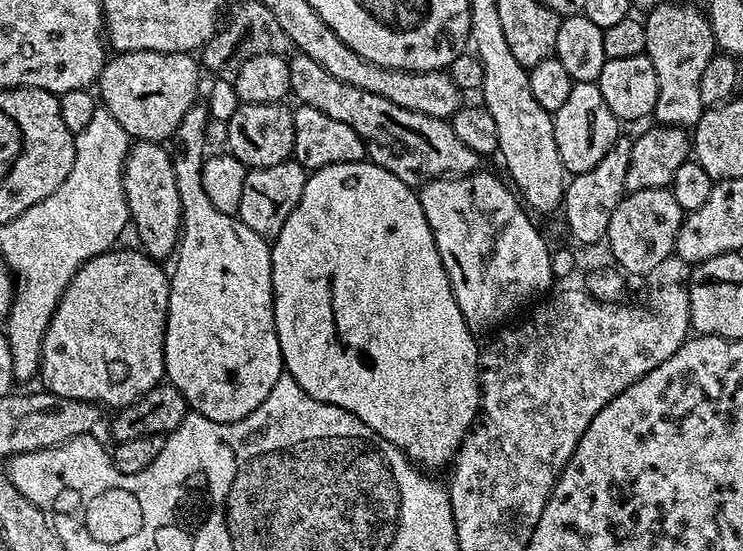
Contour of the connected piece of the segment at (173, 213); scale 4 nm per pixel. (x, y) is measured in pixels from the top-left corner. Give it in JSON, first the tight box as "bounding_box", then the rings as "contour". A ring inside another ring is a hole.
{"bounding_box":[124,140,182,262],"contour":[[[136,140],[129,147],[128,157],[124,159],[124,197],[128,203],[128,214],[131,227],[136,227],[136,236],[140,239],[139,247],[145,256],[156,262],[164,262],[177,251],[182,221],[180,203],[178,202],[178,182],[174,178],[174,166],[169,149],[163,143],[150,140]]]}

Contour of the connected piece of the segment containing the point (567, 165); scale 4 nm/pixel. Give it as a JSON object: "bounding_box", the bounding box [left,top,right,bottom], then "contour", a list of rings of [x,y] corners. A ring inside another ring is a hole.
{"bounding_box":[552,82,622,174],"contour":[[[596,82],[573,83],[570,98],[566,98],[562,110],[555,112],[552,125],[554,138],[558,142],[558,154],[564,163],[565,173],[568,174],[585,172],[598,166],[598,162],[602,162],[602,154],[610,150],[610,146],[622,132],[621,121],[616,119],[610,106],[606,106],[606,98],[602,98],[602,90]]]}

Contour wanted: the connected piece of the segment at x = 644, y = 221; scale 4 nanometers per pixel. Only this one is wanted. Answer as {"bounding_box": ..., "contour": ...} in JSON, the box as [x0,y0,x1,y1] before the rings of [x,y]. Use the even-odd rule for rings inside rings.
{"bounding_box":[606,187,685,273],"contour":[[[671,187],[629,192],[618,210],[614,210],[614,218],[610,218],[606,245],[625,273],[652,272],[668,255],[673,255],[678,230],[685,215],[678,206],[678,198],[674,198]]]}

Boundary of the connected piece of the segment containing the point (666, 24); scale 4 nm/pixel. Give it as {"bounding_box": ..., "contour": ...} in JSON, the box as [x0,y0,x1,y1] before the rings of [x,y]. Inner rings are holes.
{"bounding_box":[643,2,718,129],"contour":[[[662,2],[658,7],[651,9],[647,16],[648,20],[643,21],[644,33],[646,34],[644,50],[650,58],[650,62],[654,62],[654,74],[658,74],[658,102],[654,113],[655,123],[669,128],[691,129],[700,121],[701,114],[706,111],[698,90],[698,82],[702,78],[702,70],[706,70],[706,66],[718,52],[712,27],[707,15],[701,9],[699,12],[698,9],[691,8],[688,4]]]}

